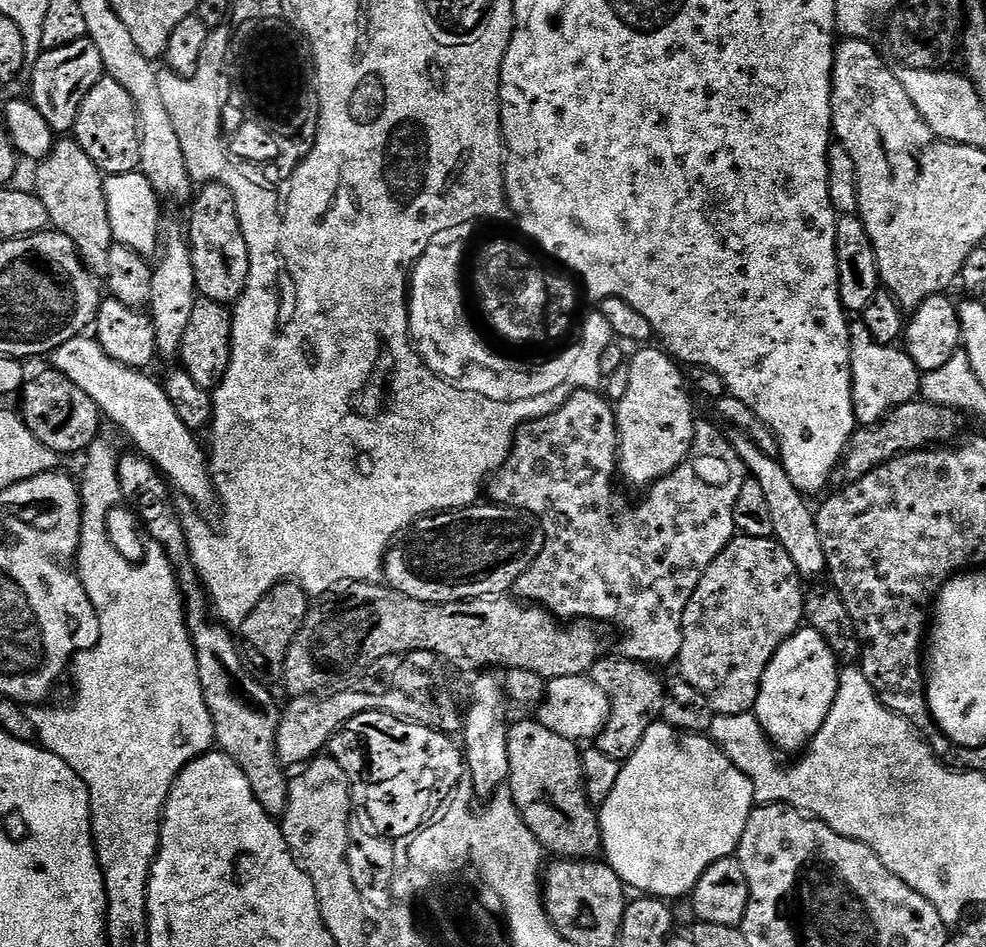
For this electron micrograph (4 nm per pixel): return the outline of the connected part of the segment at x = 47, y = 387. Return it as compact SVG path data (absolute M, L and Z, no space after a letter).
M55 370L38 373L33 380L31 377L25 383L19 393L19 400L20 416L26 422L30 434L34 434L34 438L38 438L42 446L61 454L84 454L97 443L96 435L100 432L100 424L102 425L100 408L94 402L94 398L90 398L86 390L74 386L74 382L66 378L66 374Z

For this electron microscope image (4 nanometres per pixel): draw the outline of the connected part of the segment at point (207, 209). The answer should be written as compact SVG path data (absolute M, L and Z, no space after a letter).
M208 182L203 187L191 201L192 217L188 220L186 231L188 247L192 250L196 291L205 300L232 306L246 291L250 274L250 250L242 234L231 187L224 182Z

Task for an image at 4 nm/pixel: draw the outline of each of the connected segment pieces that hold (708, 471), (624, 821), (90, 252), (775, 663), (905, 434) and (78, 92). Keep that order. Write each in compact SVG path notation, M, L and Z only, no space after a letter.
M573 391L571 398L558 410L546 414L537 420L531 420L524 424L516 432L516 439L512 445L512 453L506 458L506 462L491 477L486 492L490 495L491 503L506 508L523 508L525 512L531 512L533 516L539 516L544 525L544 549L542 554L518 578L515 591L521 601L535 604L541 608L547 608L557 620L561 622L601 622L609 620L612 624L621 624L626 631L632 632L632 637L624 644L623 655L629 660L643 660L652 666L661 666L677 659L682 650L682 614L694 594L694 590L700 581L700 573L704 572L722 554L722 550L737 535L736 523L734 522L734 502L738 502L738 494L742 491L746 479L746 469L742 458L730 446L727 435L719 432L712 424L707 424L704 418L696 421L696 436L692 440L691 453L686 457L670 475L663 476L655 484L651 485L643 493L644 496L631 508L628 504L620 501L616 493L616 480L618 481L618 453L620 451L620 434L616 430L616 409L610 403L607 395L599 391Z
M657 722L650 726L650 730L646 730L646 738L642 738L638 750L634 750L632 757L621 763L618 783L614 785L614 791L610 793L610 798L606 798L604 804L599 805L598 815L600 817L602 852L606 857L606 863L615 870L620 881L629 889L637 888L637 893L657 898L687 897L695 888L700 875L710 865L722 858L733 855L736 849L739 848L742 830L746 830L746 822L750 818L753 807L754 790L751 782L746 778L746 774L742 774L742 770L738 770L738 766L734 766L734 762L730 762L730 758L726 758L726 754L718 745L712 743L707 735L679 732L677 728L671 728L669 724Z
M60 138L46 159L36 168L36 197L46 206L49 225L55 231L66 234L80 252L88 271L97 278L107 277L110 266L110 250L114 243L110 224L110 210L106 210L104 173L90 162L90 154L78 146L75 138Z
M804 626L783 644L760 680L754 715L769 740L781 753L803 753L822 730L840 689L840 672L832 647L812 628Z
M923 398L906 402L893 412L886 413L876 424L857 427L856 433L853 434L848 443L848 451L844 454L842 476L844 472L845 481L848 482L861 480L866 474L870 474L870 470L890 462L896 456L903 456L906 452L923 452L933 446L951 445L957 439L955 436L963 430L964 420L966 420L965 413L957 412L954 408L943 408Z
M87 38L41 52L40 57L31 65L30 76L31 72L32 105L42 114L42 118L46 118L46 122L50 122L52 131L57 134L68 134L75 129L78 110L86 94L90 94L96 83L106 76L102 53Z

